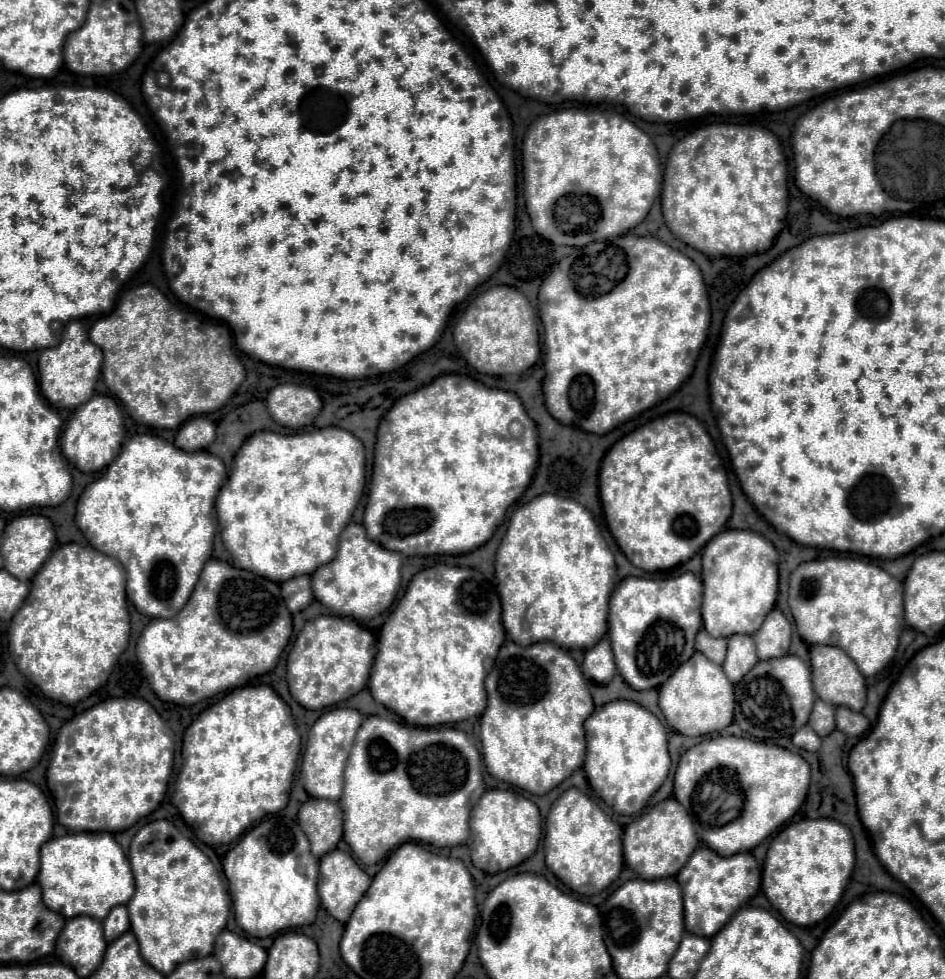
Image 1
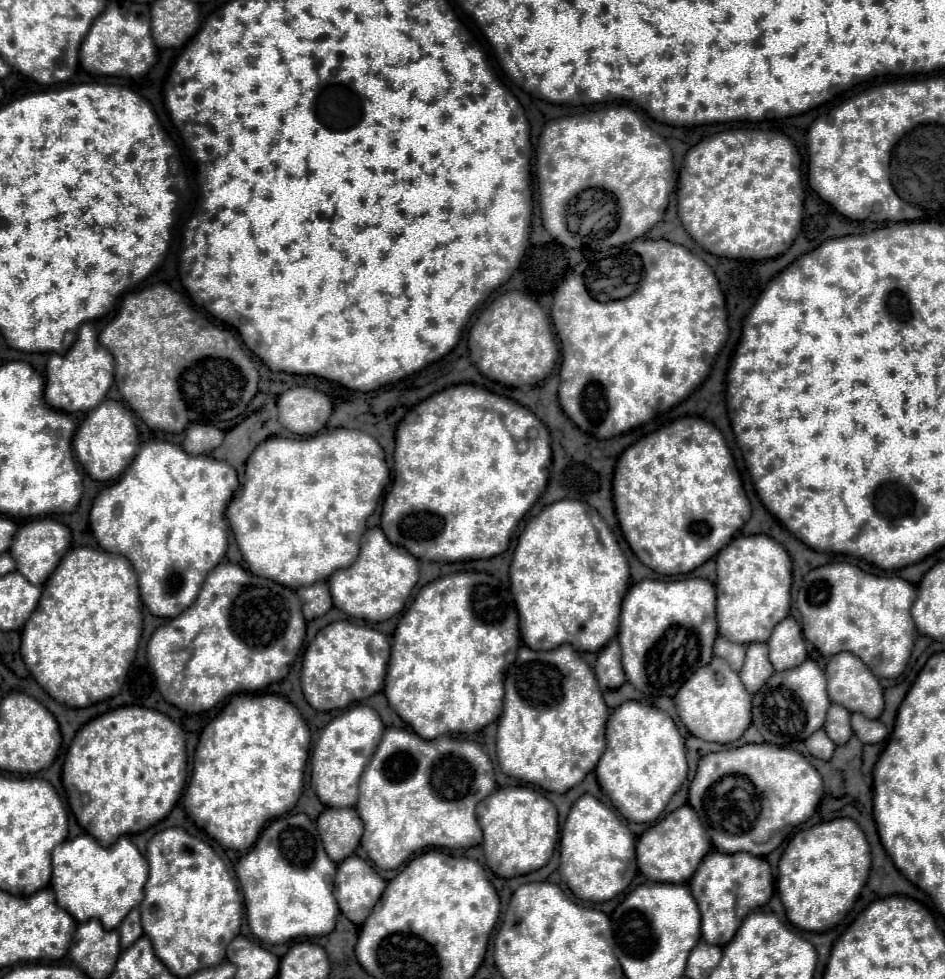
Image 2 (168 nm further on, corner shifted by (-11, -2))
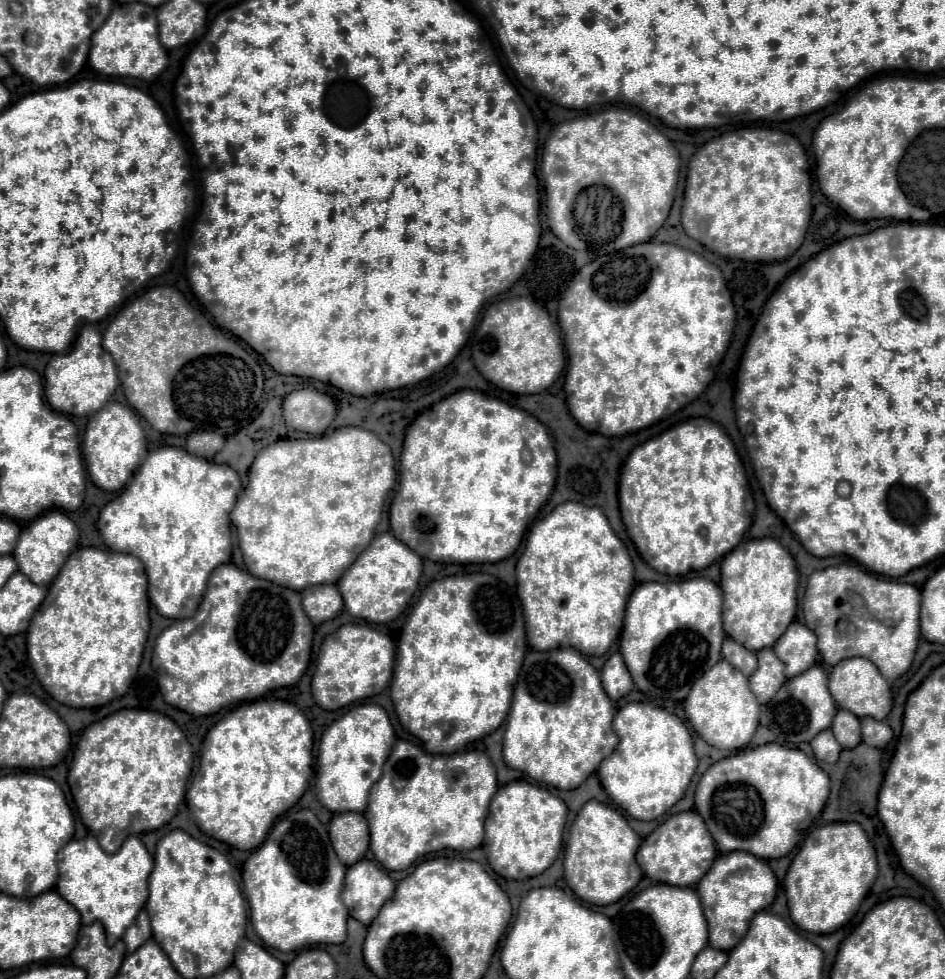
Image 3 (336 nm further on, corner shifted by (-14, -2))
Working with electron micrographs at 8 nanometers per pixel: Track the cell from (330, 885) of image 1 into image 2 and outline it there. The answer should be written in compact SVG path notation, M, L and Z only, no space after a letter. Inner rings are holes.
M358 855L346 857L338 865L334 897L344 917L360 925L380 899L386 881Z

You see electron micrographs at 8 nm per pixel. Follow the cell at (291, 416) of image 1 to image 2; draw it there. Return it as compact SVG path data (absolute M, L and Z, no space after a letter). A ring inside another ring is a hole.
M294 387L278 397L278 419L296 435L314 435L324 429L332 413L330 397L308 387Z

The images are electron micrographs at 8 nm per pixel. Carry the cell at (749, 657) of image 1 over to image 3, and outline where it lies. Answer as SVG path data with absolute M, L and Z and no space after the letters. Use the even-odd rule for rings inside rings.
M761 649L757 657L759 657L759 669L749 677L749 683L755 697L759 697L759 703L767 705L767 701L775 697L775 693L781 689L785 681L783 663L775 657L773 649Z

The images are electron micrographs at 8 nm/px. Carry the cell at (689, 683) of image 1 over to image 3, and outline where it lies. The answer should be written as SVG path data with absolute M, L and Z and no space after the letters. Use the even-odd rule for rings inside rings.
M721 659L715 667L707 669L699 681L691 687L691 701L689 695L685 699L685 715L693 729L713 747L717 749L741 749L745 747L759 725L759 701L749 689L749 679L739 673L731 663Z

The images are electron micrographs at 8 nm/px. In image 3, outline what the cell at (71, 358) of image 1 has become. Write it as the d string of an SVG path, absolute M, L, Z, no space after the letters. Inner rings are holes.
M91 325L81 329L75 347L69 353L53 355L45 367L45 397L55 411L65 415L81 417L99 411L115 393L117 385L119 377L113 357L103 349L101 333Z

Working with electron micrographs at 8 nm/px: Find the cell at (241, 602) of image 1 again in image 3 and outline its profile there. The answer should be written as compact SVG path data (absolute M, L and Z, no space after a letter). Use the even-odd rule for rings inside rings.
M225 563L213 571L195 617L175 621L157 637L153 649L153 669L157 673L161 695L169 705L197 717L213 715L221 707L239 701L255 701L265 693L295 685L309 665L311 643L313 625L303 613L301 595L297 591L283 589L271 581L253 577L233 563Z

